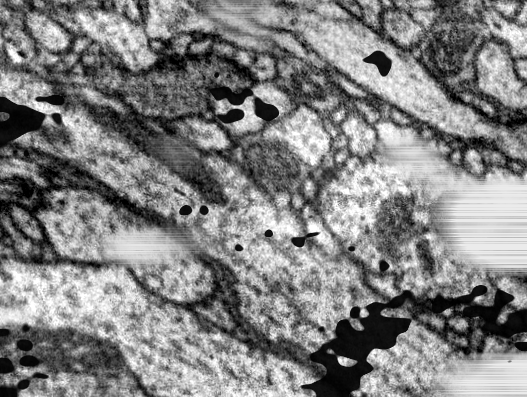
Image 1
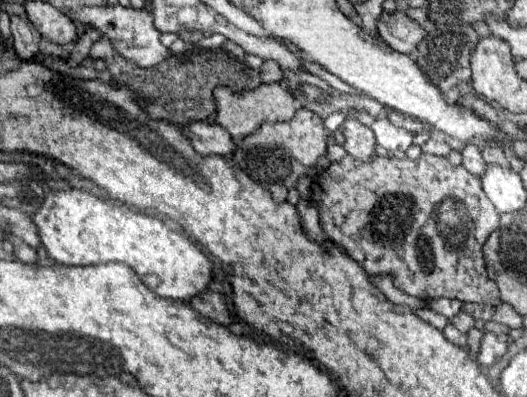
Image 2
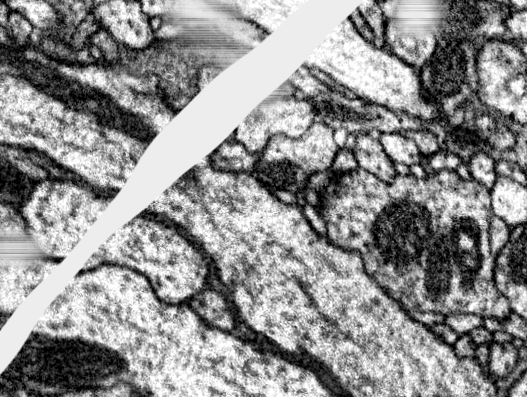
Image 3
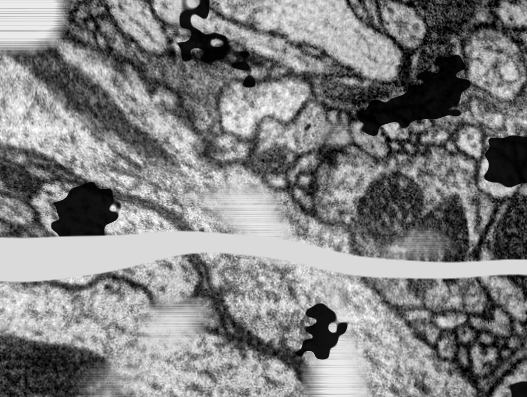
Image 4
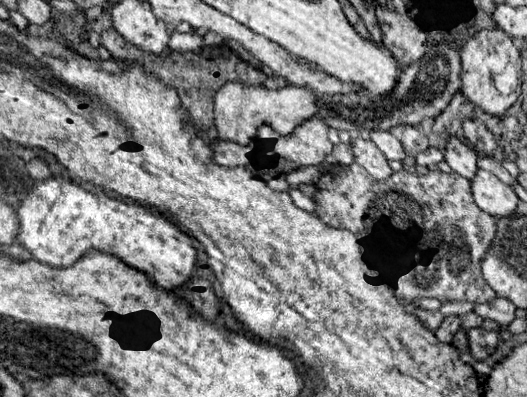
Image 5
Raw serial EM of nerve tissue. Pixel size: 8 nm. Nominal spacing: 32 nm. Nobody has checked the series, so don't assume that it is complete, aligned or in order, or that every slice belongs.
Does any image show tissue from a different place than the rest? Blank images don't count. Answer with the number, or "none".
none

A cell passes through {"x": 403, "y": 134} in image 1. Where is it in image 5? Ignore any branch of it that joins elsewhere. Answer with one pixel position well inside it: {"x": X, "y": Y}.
{"x": 392, "y": 148}

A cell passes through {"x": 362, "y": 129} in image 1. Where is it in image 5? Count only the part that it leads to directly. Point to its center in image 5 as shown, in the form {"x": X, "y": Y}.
{"x": 365, "y": 153}

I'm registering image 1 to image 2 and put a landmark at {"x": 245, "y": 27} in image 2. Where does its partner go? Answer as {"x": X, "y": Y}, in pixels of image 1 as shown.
{"x": 237, "y": 28}

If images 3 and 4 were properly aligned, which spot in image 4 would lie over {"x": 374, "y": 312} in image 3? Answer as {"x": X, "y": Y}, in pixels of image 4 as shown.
{"x": 356, "y": 304}

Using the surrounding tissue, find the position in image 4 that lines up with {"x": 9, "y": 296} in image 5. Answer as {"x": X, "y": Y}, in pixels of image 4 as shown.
{"x": 18, "y": 318}

